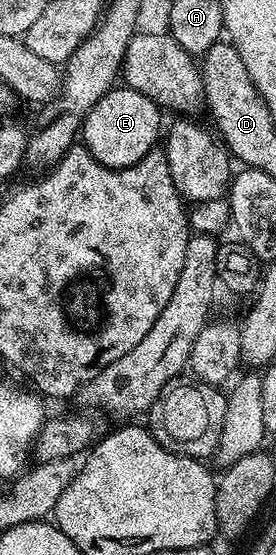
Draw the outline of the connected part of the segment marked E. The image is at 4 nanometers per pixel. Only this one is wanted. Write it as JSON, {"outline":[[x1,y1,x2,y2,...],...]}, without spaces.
{"outline":[[114,87,98,99,95,107,91,107,81,124,79,137,85,150,100,165,106,165,108,169,126,169,139,163,143,155,158,148,163,137,161,116,161,106,147,99,147,95,139,95,139,91,128,87]]}

